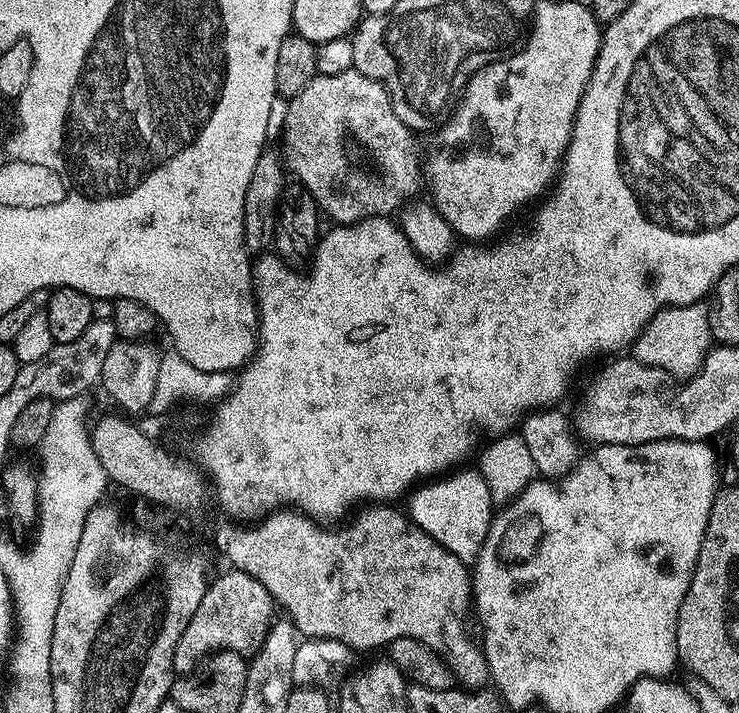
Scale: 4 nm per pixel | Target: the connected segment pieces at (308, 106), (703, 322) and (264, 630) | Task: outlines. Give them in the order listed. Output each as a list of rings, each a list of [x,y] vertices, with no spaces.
[[[355,70],[343,72],[342,74],[330,74],[329,76],[317,74],[306,86],[306,90],[302,90],[297,96],[291,97],[288,104],[289,109],[286,112],[285,126],[282,135],[282,143],[284,142],[283,163],[291,175],[292,172],[296,175],[293,177],[295,177],[300,185],[314,198],[317,208],[320,209],[321,213],[323,213],[327,219],[329,216],[332,222],[341,225],[357,224],[359,220],[374,218],[375,216],[388,218],[393,214],[399,213],[404,204],[417,195],[416,183],[421,183],[422,172],[418,167],[418,156],[416,160],[416,154],[412,150],[412,136],[408,133],[408,131],[410,131],[409,125],[403,124],[398,118],[398,114],[394,114],[394,106],[390,102],[388,92],[377,80],[374,78],[366,78]]]
[[[707,303],[687,304],[677,308],[664,308],[642,330],[631,355],[643,364],[652,368],[661,368],[677,378],[691,378],[699,372],[704,360],[708,357],[714,341],[710,334]]]
[[[235,570],[227,571],[216,581],[213,579],[209,583],[198,610],[194,610],[194,618],[190,618],[182,638],[178,638],[178,646],[172,659],[173,673],[195,672],[198,662],[203,661],[209,654],[218,652],[254,654],[264,645],[264,639],[267,638],[274,623],[272,596],[266,590],[266,586],[250,578],[250,574],[242,574]]]

